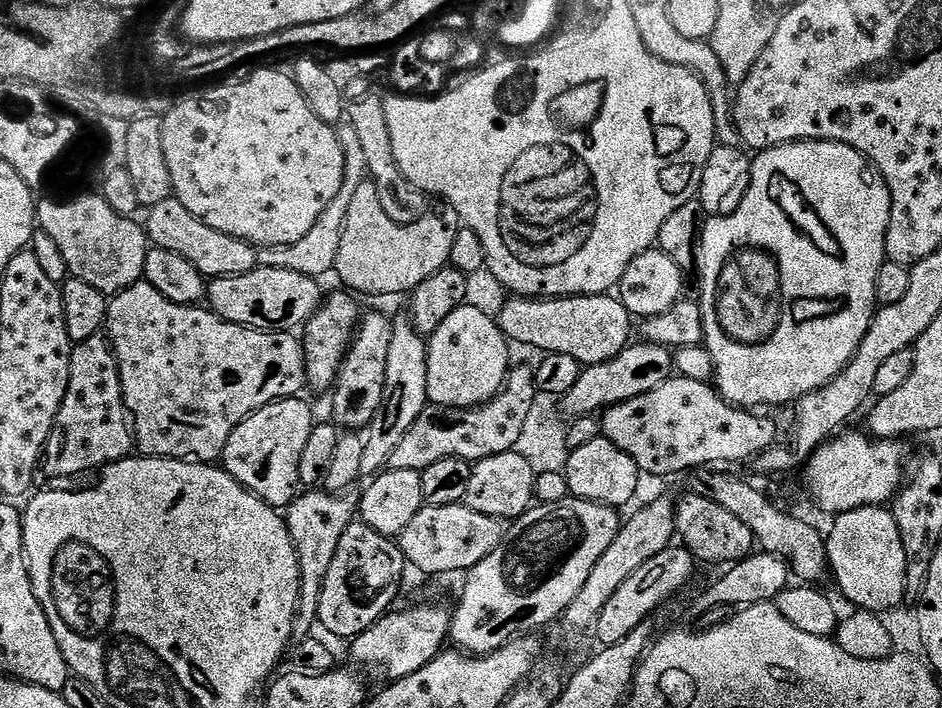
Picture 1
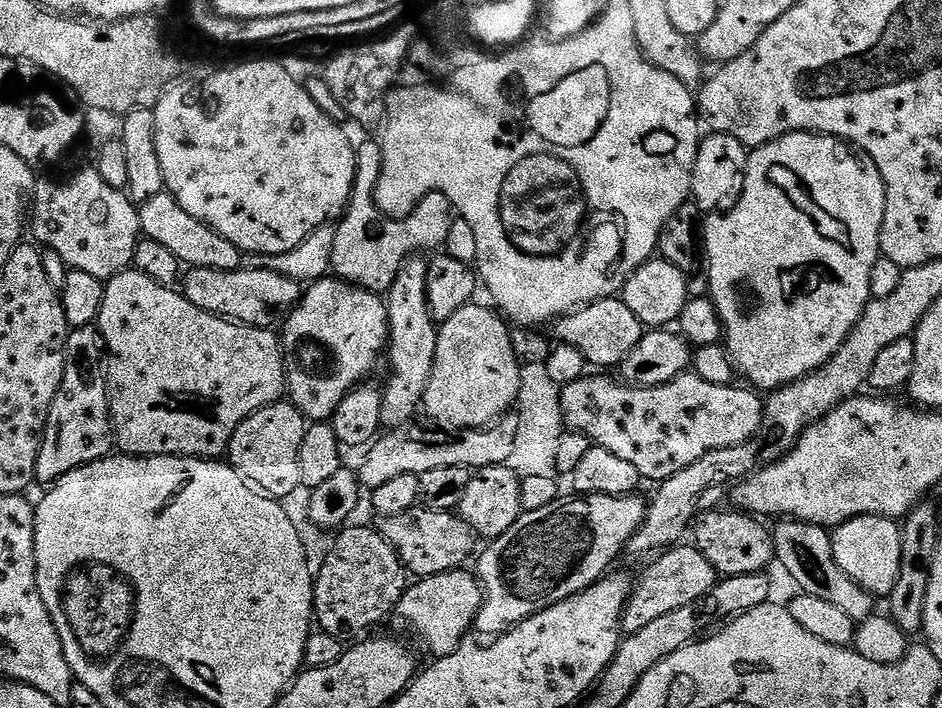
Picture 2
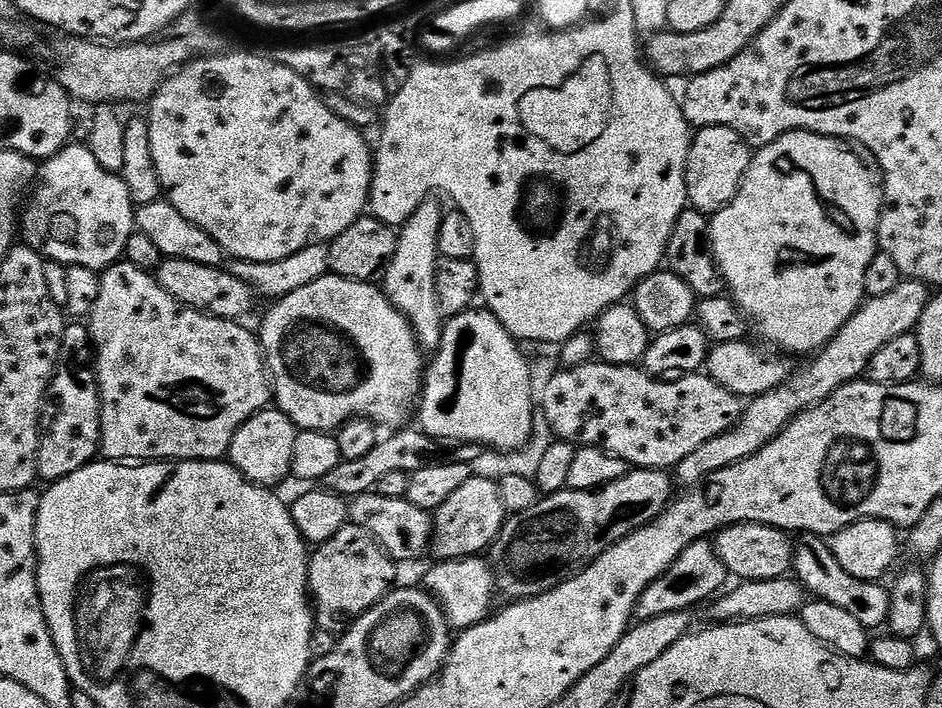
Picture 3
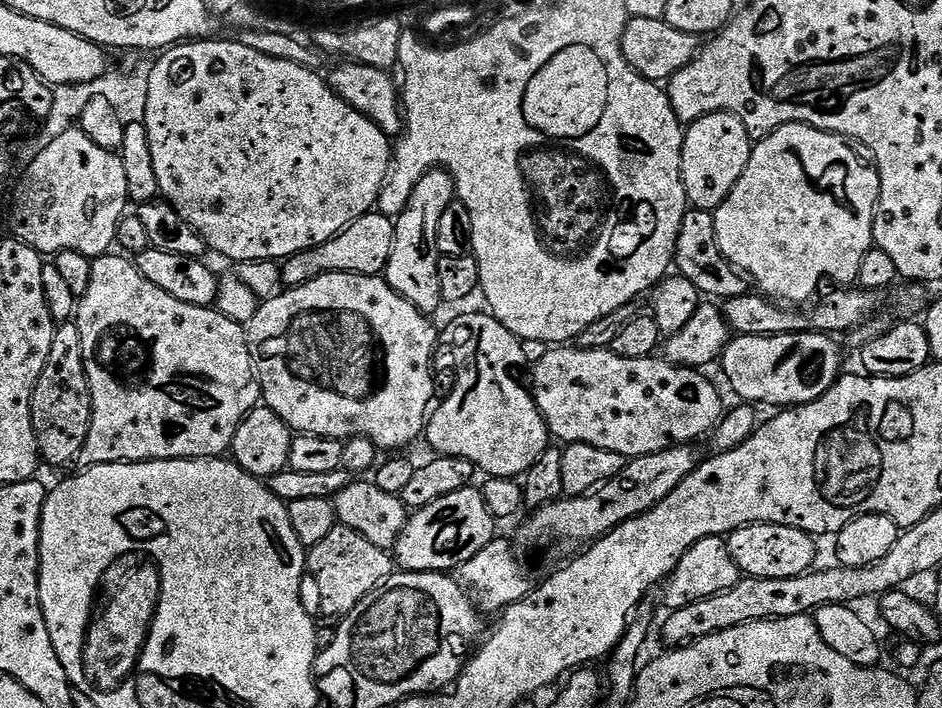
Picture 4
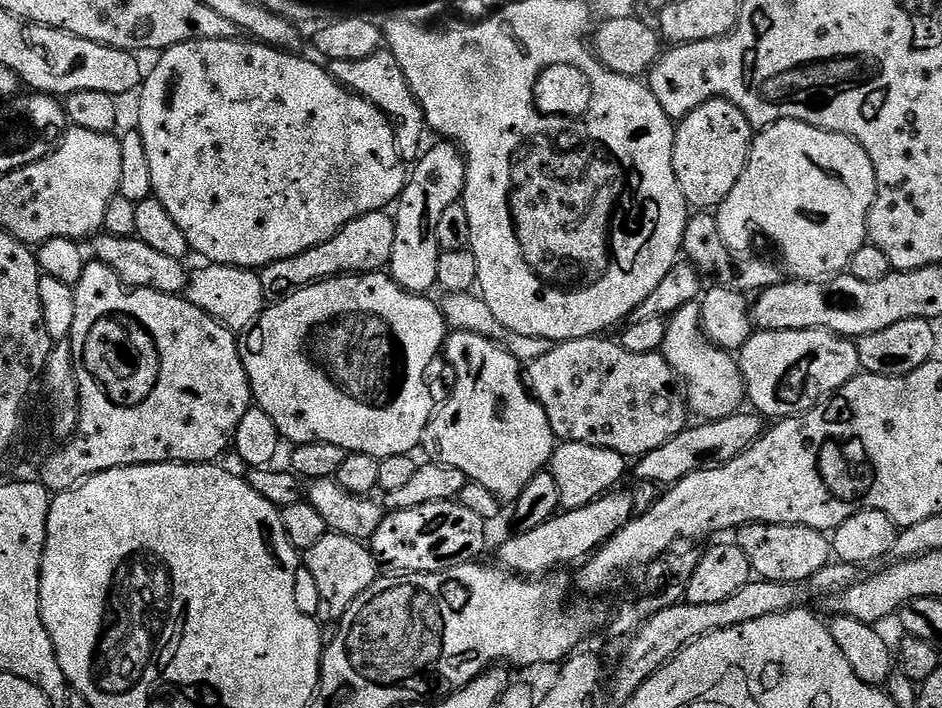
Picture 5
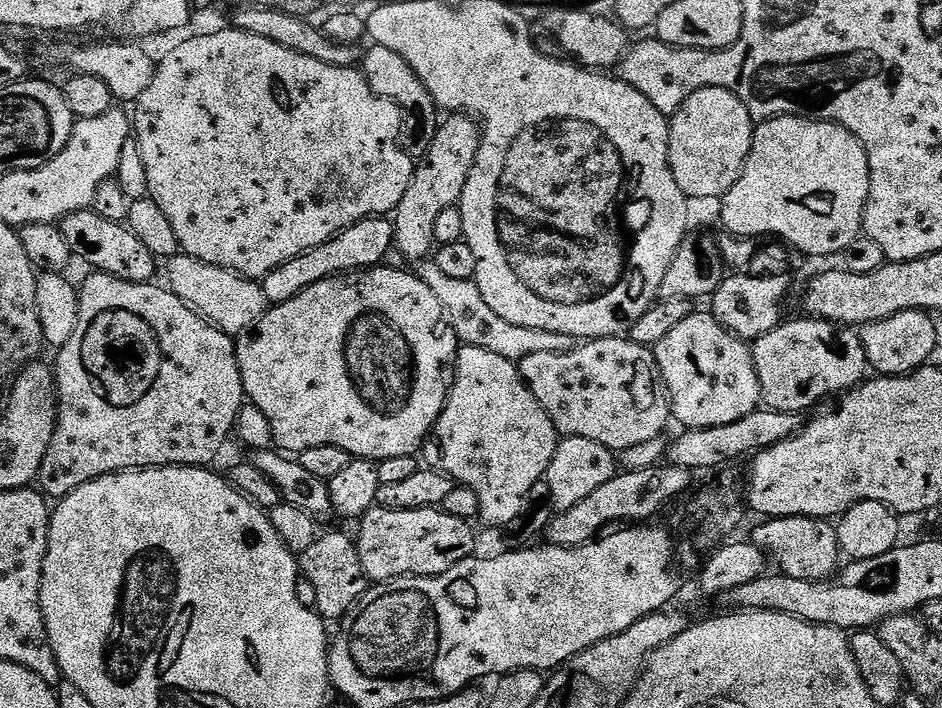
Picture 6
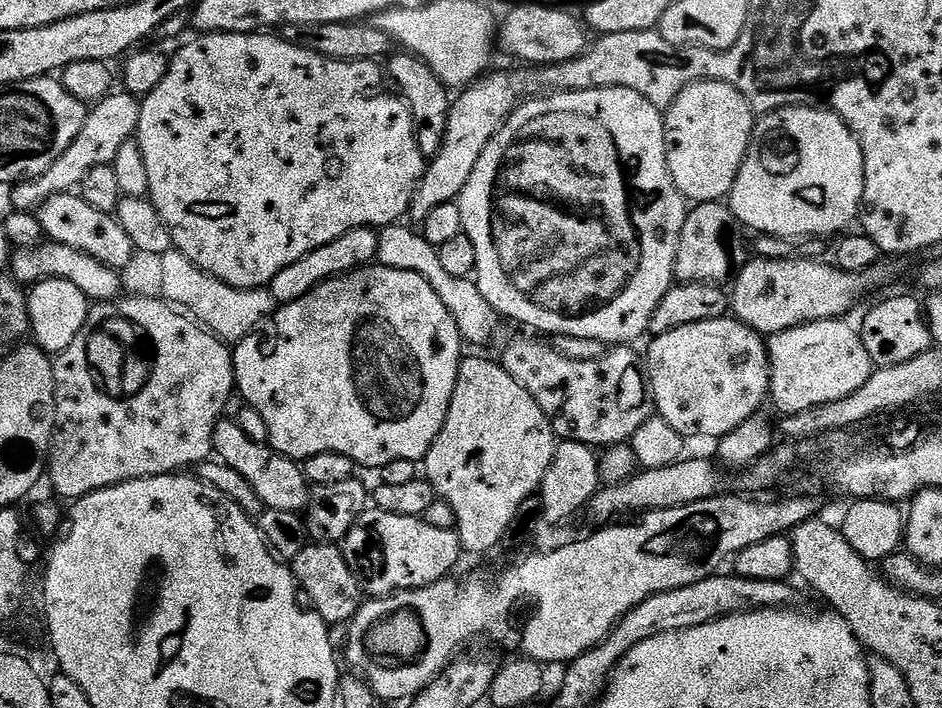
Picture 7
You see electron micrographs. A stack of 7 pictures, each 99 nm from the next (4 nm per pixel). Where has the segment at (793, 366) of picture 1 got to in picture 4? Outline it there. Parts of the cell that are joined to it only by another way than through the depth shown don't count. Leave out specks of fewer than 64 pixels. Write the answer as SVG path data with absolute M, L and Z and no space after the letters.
M787 124L774 130L769 136L755 141L750 162L746 162L746 170L742 170L742 178L730 190L730 194L716 208L716 237L718 246L725 258L732 263L732 267L739 270L753 285L756 284L761 293L769 300L783 302L788 306L804 306L808 299L820 288L824 279L833 280L833 285L848 286L853 283L858 274L858 266L862 266L862 258L874 246L872 227L876 221L876 206L880 203L880 174L871 163L860 161L861 153L855 152L853 145L845 137L824 132L820 128L811 128L808 124Z

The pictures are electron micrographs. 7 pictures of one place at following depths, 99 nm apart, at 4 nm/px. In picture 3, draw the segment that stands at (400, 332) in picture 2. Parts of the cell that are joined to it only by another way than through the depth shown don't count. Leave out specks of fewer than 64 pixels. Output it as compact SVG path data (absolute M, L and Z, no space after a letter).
M429 198L414 210L414 214L399 229L396 249L392 260L382 273L382 290L388 300L406 317L414 330L416 343L425 353L435 354L440 349L446 316L441 312L439 294L436 289L436 268L440 264L438 230L442 226L445 209L440 208L436 198Z

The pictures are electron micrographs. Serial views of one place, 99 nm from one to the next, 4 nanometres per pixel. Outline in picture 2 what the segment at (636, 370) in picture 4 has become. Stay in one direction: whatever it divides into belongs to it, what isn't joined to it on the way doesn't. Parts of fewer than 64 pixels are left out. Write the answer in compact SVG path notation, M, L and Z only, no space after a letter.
M608 374L588 375L581 375L578 382L561 387L561 410L565 425L571 431L581 432L595 447L610 450L610 454L630 462L630 466L634 466L645 481L669 480L678 474L678 470L686 470L686 466L698 462L698 458L714 450L726 450L755 440L764 424L764 400L748 386L736 388L706 382L695 374L685 374L657 388L633 388L623 382L615 384Z

